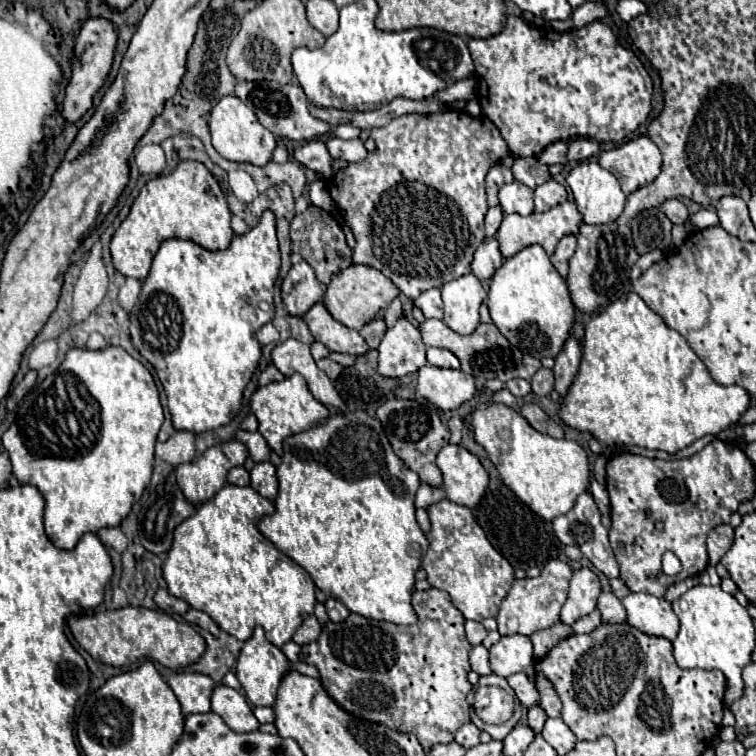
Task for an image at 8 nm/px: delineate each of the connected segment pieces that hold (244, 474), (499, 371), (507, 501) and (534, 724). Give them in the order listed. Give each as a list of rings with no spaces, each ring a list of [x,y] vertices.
[[[242,466],[232,468],[230,474],[228,474],[228,482],[236,484],[236,486],[248,486],[250,484],[250,472],[246,468],[242,468]]]
[[[426,318],[422,324],[420,324],[420,334],[424,336],[424,342],[426,346],[438,346],[438,348],[446,348],[450,350],[462,364],[462,372],[474,376],[474,378],[484,378],[484,380],[490,380],[490,378],[498,378],[502,382],[508,382],[512,378],[526,378],[530,380],[532,378],[532,370],[526,370],[526,364],[524,364],[524,354],[514,348],[502,334],[500,330],[494,326],[494,324],[480,324],[476,332],[468,334],[468,336],[462,336],[462,334],[456,334],[454,330],[450,330],[442,320],[436,320],[436,318]]]
[[[468,418],[464,420],[462,446],[464,446],[466,450],[470,450],[472,454],[476,454],[478,460],[482,462],[482,466],[486,468],[486,472],[490,474],[488,490],[486,490],[484,498],[480,500],[480,504],[472,510],[476,522],[478,522],[478,524],[482,526],[482,530],[486,532],[490,544],[492,544],[514,568],[540,566],[540,564],[546,564],[546,562],[552,560],[552,558],[558,558],[562,544],[560,544],[558,538],[554,536],[552,524],[546,522],[546,520],[542,520],[542,518],[540,518],[540,524],[538,524],[536,514],[534,514],[526,504],[522,504],[522,502],[514,496],[512,490],[508,490],[508,488],[502,484],[502,480],[500,480],[500,476],[498,476],[494,464],[490,462],[486,450],[484,450],[480,444],[476,444],[474,432],[472,432],[472,424],[470,424]]]
[[[532,706],[532,708],[528,710],[528,726],[530,726],[536,734],[540,734],[544,722],[546,722],[546,714],[544,714],[544,710],[542,710],[540,706]]]

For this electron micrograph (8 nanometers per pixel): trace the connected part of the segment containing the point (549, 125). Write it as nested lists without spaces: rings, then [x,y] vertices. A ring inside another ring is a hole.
[[[508,16],[508,22],[506,26],[502,28],[500,34],[492,36],[492,38],[472,38],[468,40],[468,48],[470,48],[470,54],[474,58],[474,66],[476,66],[476,80],[478,80],[478,102],[482,106],[482,112],[498,126],[502,138],[506,140],[510,152],[514,156],[538,156],[548,144],[556,142],[556,140],[570,140],[570,138],[590,138],[590,140],[598,140],[598,142],[614,142],[614,144],[620,144],[622,140],[626,140],[632,132],[638,130],[638,126],[642,122],[646,122],[646,118],[650,116],[650,110],[652,110],[652,78],[650,74],[646,72],[644,64],[638,60],[638,56],[632,52],[632,50],[626,50],[624,46],[618,44],[614,32],[600,20],[592,22],[592,24],[586,24],[582,28],[576,28],[576,30],[568,30],[568,32],[554,32],[554,30],[544,30],[544,36],[532,28],[530,24],[524,22],[522,16]]]

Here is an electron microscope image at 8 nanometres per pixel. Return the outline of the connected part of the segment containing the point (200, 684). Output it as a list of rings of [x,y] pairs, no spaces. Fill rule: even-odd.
[[[174,672],[168,678],[168,684],[180,700],[184,714],[210,712],[210,694],[216,686],[210,676],[198,672]]]

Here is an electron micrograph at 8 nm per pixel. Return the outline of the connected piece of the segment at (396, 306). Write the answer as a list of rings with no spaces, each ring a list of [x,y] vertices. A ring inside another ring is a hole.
[[[396,298],[390,306],[388,306],[388,310],[386,310],[386,326],[394,326],[394,322],[398,320],[398,318],[402,318],[404,316],[404,312],[402,312],[402,308],[400,308],[400,300]]]

